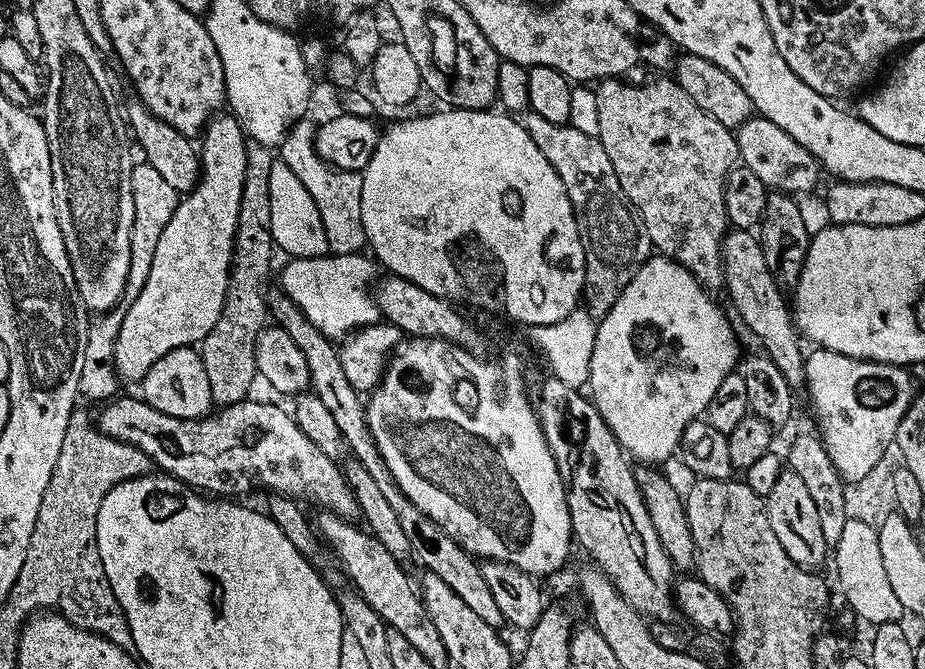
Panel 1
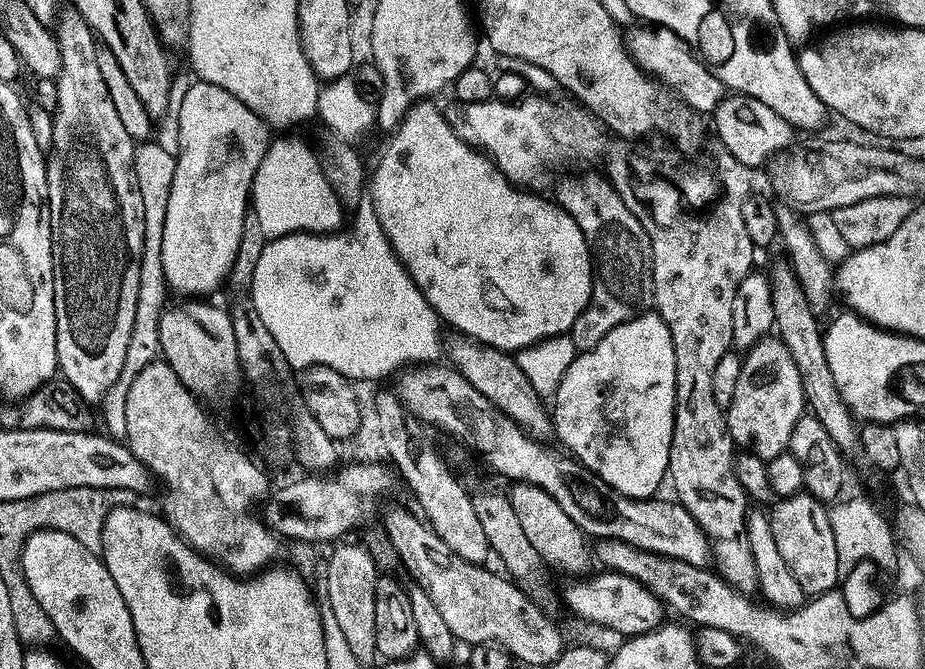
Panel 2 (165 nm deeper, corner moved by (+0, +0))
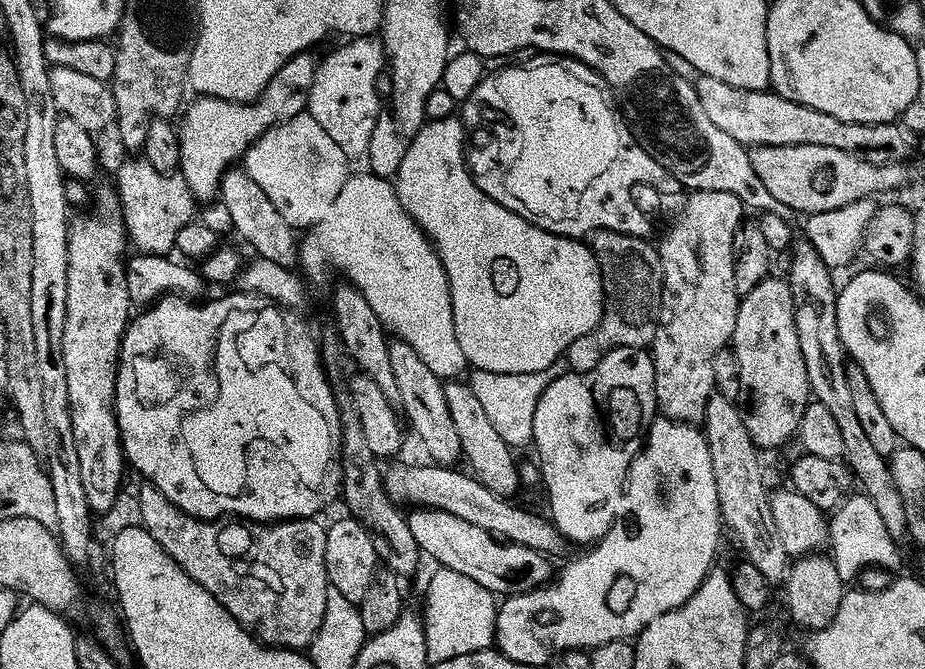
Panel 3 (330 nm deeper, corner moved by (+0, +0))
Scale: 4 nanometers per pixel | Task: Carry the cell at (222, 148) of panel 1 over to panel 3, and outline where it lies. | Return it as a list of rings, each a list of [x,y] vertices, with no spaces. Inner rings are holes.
[[[300,52],[290,62],[281,66],[275,78],[251,102],[197,95],[196,101],[183,109],[184,121],[178,124],[178,171],[186,178],[186,186],[197,201],[208,200],[211,196],[213,199],[219,193],[220,180],[225,172],[243,157],[259,136],[276,125],[301,115],[307,109],[311,87],[315,84],[317,65],[317,57],[312,57],[308,52]]]

